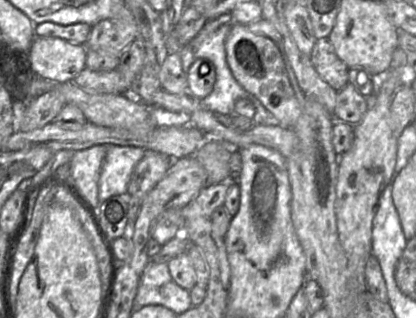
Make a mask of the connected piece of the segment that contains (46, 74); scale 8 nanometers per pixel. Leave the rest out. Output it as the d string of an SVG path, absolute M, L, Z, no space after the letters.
M36 37L26 59L35 76L52 82L73 81L86 68L87 48L58 37Z

